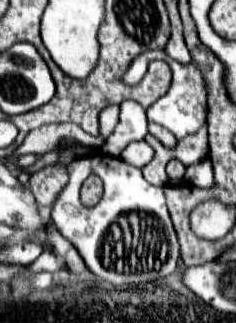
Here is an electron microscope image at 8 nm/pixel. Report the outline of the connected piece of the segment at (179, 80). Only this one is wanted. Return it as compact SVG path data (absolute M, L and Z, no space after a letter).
M150 51L150 55L146 55L146 57L150 61L152 59L162 59L172 69L172 85L170 85L170 89L164 97L160 97L158 101L154 101L148 107L148 121L166 127L170 133L174 133L176 139L184 139L188 135L194 135L200 127L206 125L206 117L208 117L208 105L206 105L208 85L206 85L206 79L204 79L204 73L202 73L200 65L196 61L190 61L188 65L182 65L182 63L174 61L172 57L168 57L166 51Z

